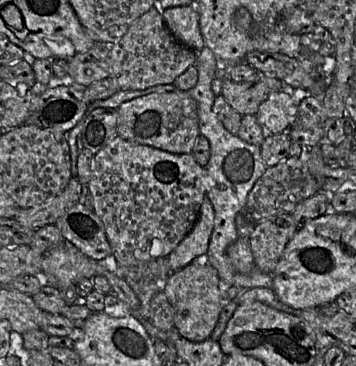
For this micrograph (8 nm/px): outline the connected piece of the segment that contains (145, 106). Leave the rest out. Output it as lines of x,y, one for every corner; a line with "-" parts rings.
182,90
156,92
122,103
118,109
117,135
138,144
174,153
191,153
200,135
197,103

